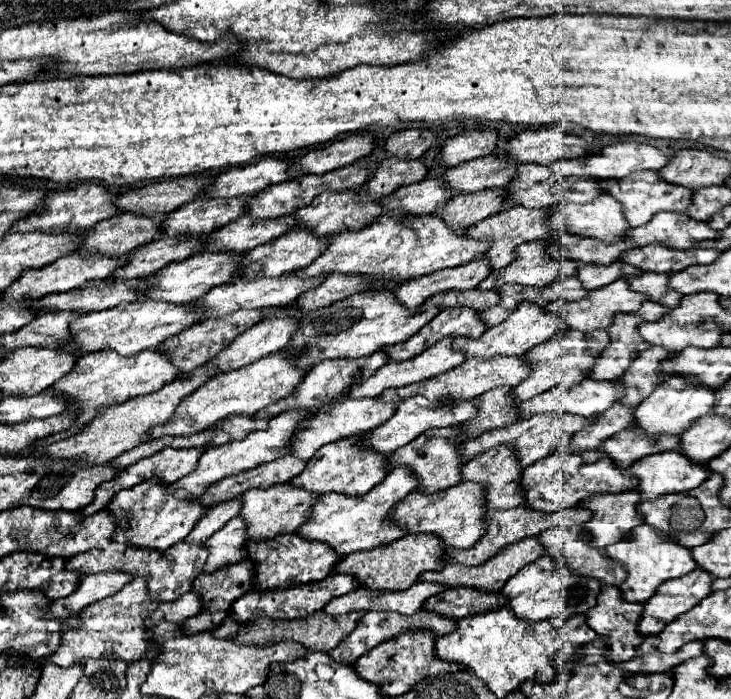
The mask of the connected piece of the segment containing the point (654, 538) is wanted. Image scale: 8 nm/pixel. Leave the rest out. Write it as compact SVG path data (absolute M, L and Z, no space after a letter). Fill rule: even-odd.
M638 525L638 529L634 527L626 539L614 545L608 545L604 549L604 555L626 569L628 577L618 589L622 593L622 599L630 603L648 601L656 593L660 583L674 577L682 577L696 569L694 559L690 557L690 549L682 549L680 545L674 545L672 541L664 541L662 537L658 537L658 533L654 533L654 529L646 529L646 525Z

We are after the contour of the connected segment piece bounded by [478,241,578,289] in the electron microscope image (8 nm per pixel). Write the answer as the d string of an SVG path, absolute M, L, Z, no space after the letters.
M542 241L522 243L514 249L516 259L504 269L492 271L478 289L498 289L506 283L518 283L524 287L546 287L558 275L576 275L576 265L570 261L550 261L546 257L546 245Z

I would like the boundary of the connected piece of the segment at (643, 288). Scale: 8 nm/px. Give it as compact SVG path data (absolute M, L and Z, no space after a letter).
M642 273L638 277L628 277L628 285L630 289L634 289L636 293L644 293L648 295L650 301L656 301L664 307L674 309L678 305L678 301L682 299L682 295L674 293L672 289L666 289L666 281L670 279L670 275L662 277L662 273Z

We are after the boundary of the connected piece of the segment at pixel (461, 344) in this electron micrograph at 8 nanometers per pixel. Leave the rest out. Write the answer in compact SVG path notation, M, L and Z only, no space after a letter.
M518 305L506 321L502 321L496 327L490 327L484 331L482 337L478 339L464 339L464 337L454 337L452 345L456 351L462 351L466 357L478 357L478 359L490 359L496 355L522 355L530 351L532 347L546 343L548 339L554 337L558 331L558 317L550 317L550 313L542 313L542 309L534 309L534 305Z

